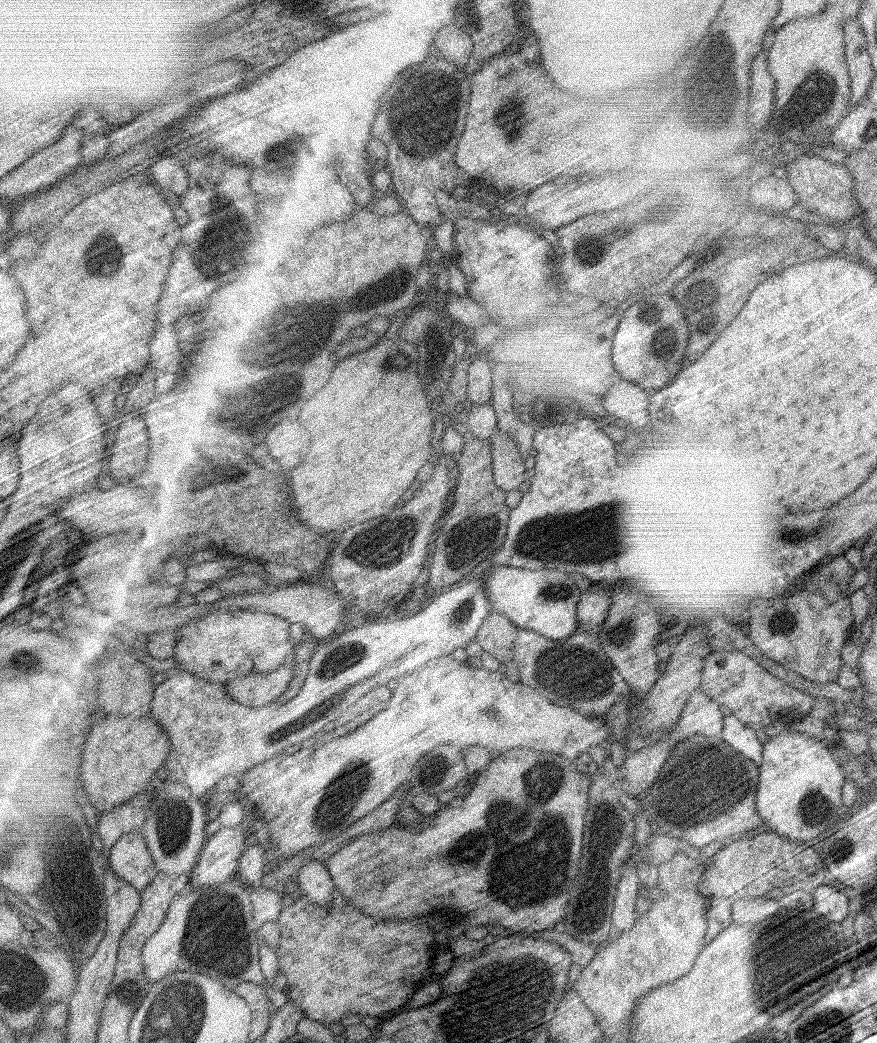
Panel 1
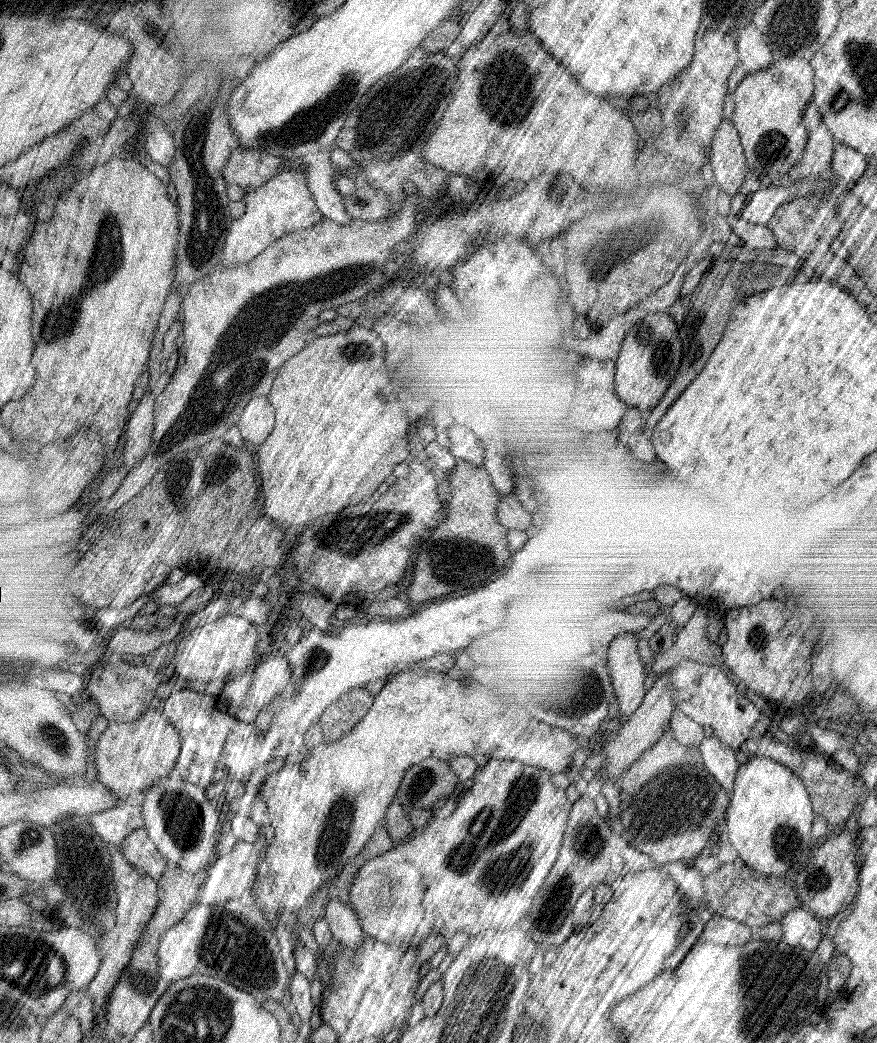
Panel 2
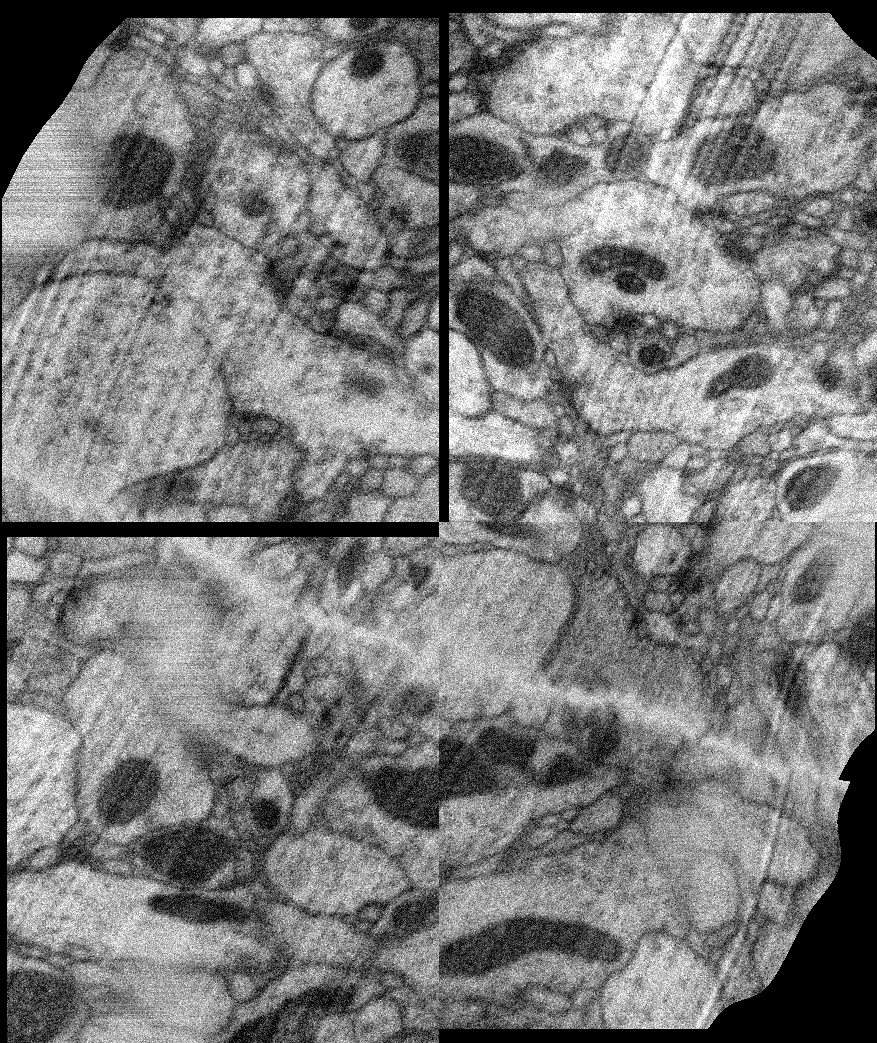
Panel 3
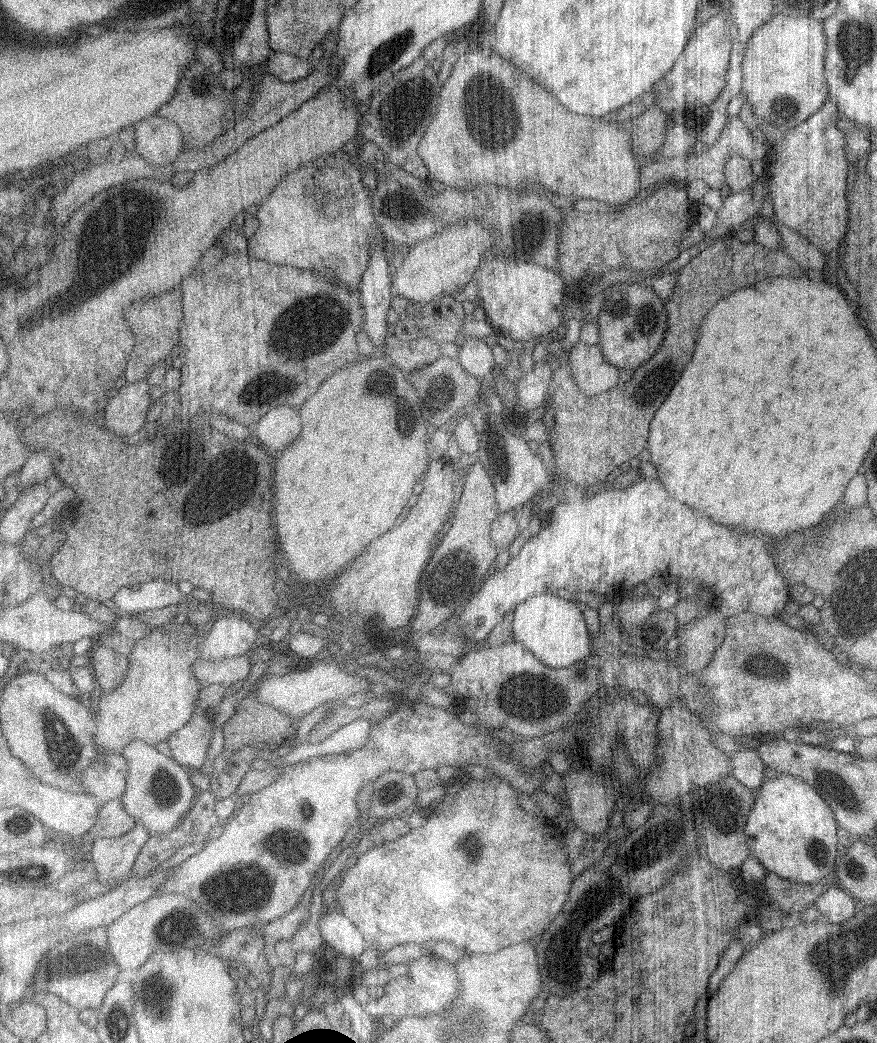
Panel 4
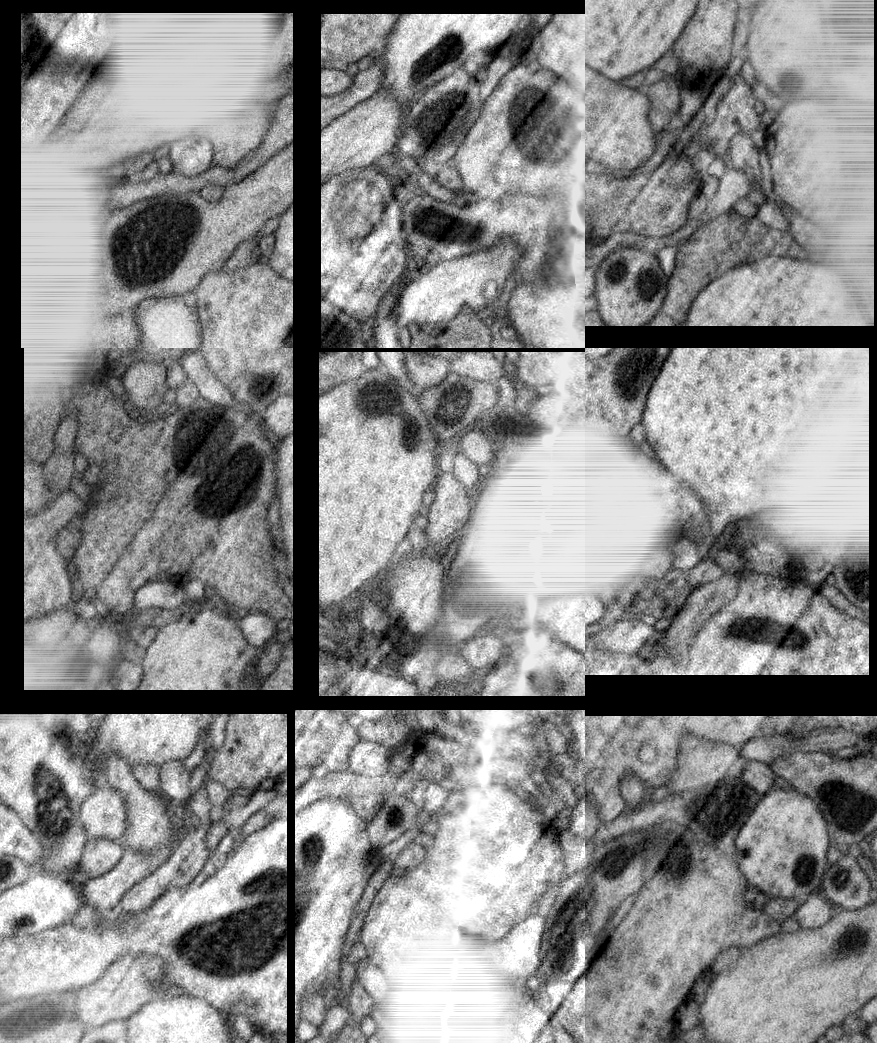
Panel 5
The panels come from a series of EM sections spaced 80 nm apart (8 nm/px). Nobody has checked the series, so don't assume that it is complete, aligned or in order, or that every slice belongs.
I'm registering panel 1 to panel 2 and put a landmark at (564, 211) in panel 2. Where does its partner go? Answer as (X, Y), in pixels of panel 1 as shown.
(562, 210)

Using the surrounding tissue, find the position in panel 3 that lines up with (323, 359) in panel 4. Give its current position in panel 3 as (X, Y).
(445, 733)

